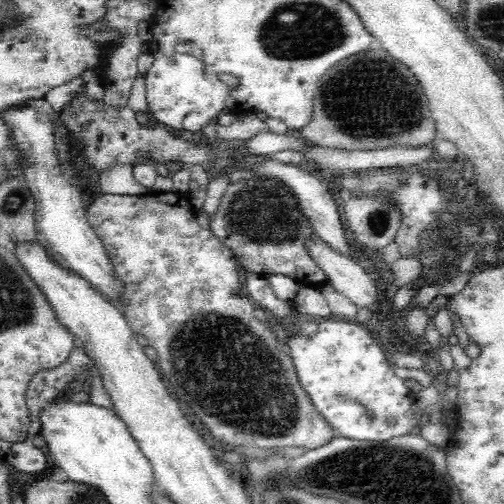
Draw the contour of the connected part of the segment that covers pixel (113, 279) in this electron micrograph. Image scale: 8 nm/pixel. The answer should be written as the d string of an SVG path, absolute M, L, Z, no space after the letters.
M45 98L22 103L5 112L5 118L9 120L13 128L15 140L19 140L21 148L27 152L33 164L25 172L24 179L34 199L36 243L46 253L48 261L52 261L58 269L86 281L90 289L96 291L106 303L119 310L119 314L126 319L126 314L132 304L125 282L118 278L114 263L106 252L104 243L88 225L79 189L68 183L66 176L58 171L56 157L52 155L54 112L50 102Z

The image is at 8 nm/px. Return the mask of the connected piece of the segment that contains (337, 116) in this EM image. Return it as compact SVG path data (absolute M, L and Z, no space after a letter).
M376 40L368 52L350 56L325 72L312 96L311 124L299 135L320 146L374 150L410 147L434 152L440 141L429 100L416 75L388 56Z

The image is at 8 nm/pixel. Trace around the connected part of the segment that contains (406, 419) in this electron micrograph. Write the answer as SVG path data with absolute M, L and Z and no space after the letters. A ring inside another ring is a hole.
M341 318L328 319L321 322L313 336L294 335L285 341L295 364L300 383L310 395L314 406L322 416L338 430L338 437L344 437L360 442L383 442L401 436L417 434L420 426L424 426L429 418L423 412L416 410L417 397L415 389L410 389L394 373L395 365L388 363L379 339L374 336L367 326L357 322L349 322ZM387 419L396 420L395 425L388 425Z

